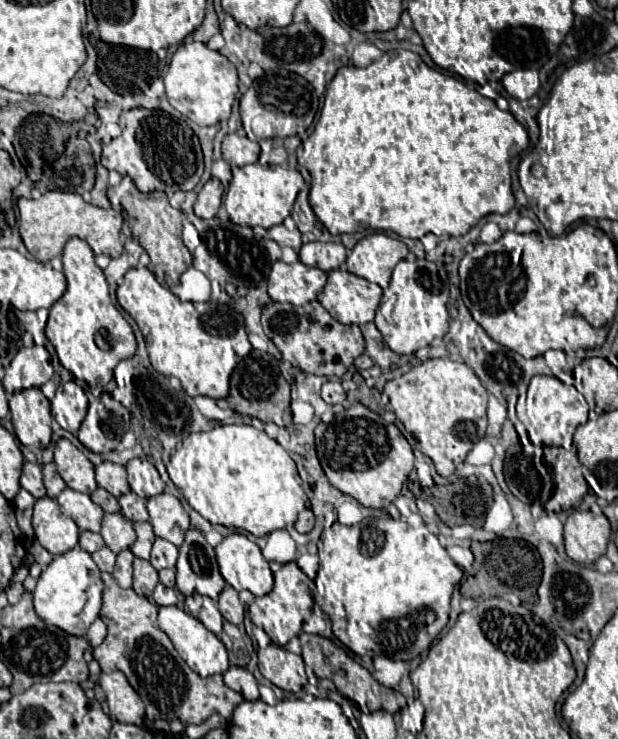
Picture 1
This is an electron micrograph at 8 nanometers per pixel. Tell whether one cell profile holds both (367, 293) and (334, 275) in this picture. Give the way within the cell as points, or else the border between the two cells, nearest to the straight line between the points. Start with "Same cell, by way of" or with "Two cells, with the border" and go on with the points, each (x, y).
Same cell, by way of (357, 286), (350, 292), (339, 285)

